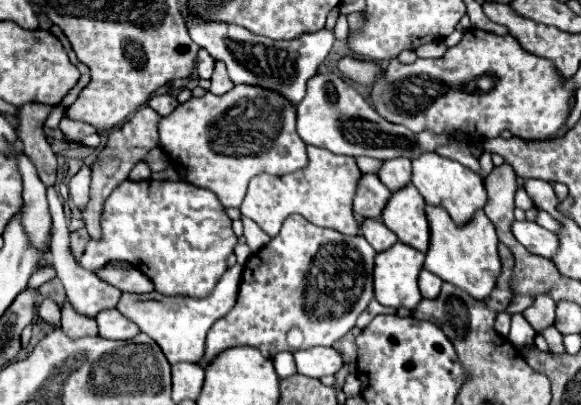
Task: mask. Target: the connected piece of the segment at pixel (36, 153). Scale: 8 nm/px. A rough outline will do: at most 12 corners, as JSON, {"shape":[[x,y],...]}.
{"shape":[[24,104],[18,136],[46,186],[56,182],[56,154],[42,132],[54,106]]}

